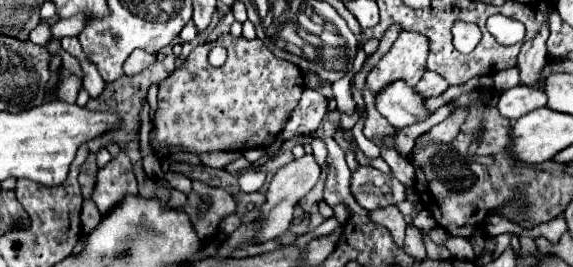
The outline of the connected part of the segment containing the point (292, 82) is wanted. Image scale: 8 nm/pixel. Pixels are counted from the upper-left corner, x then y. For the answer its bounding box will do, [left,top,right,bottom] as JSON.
[151,34,303,152]

